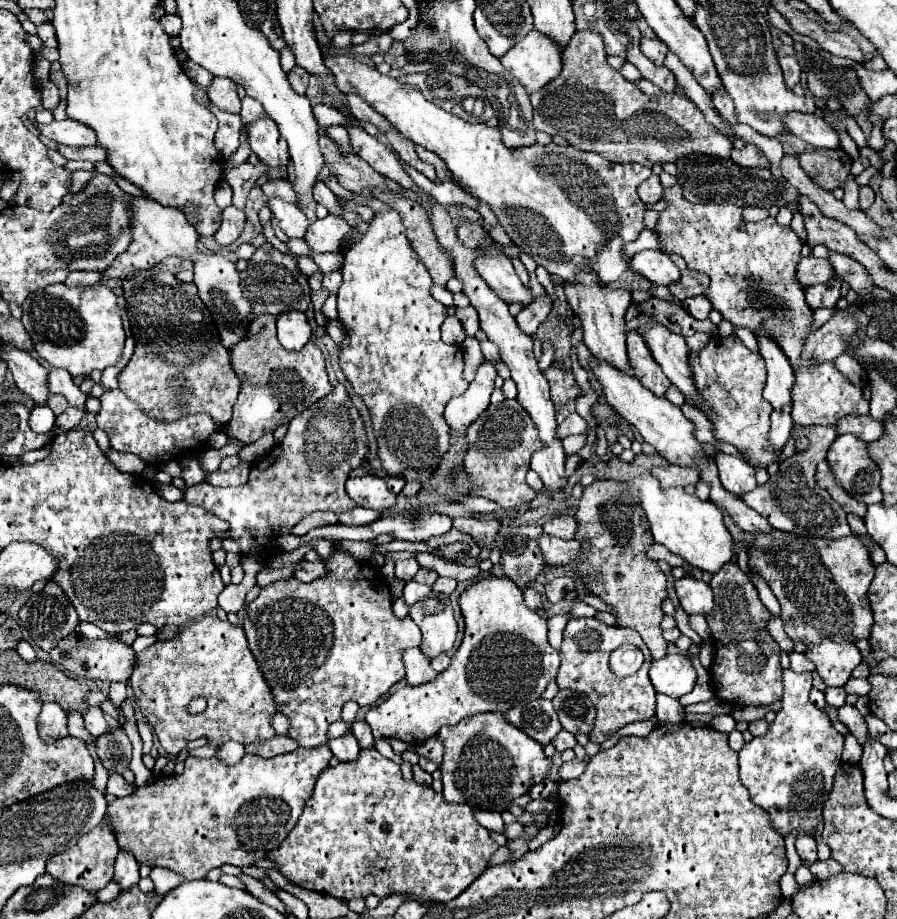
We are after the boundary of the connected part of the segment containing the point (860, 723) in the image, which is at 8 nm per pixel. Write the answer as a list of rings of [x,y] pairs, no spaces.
[[[843,705],[843,707],[839,707],[839,719],[841,719],[841,723],[847,725],[847,729],[857,737],[859,745],[863,747],[867,743],[867,737],[869,737],[863,715],[853,705]]]

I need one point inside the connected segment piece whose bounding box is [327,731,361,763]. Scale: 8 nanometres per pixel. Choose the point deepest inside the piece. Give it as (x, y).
(346, 748)

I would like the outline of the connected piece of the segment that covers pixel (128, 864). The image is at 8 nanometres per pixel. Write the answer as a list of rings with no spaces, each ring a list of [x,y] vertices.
[[[119,851],[117,861],[115,861],[115,883],[121,885],[121,889],[129,889],[139,883],[139,863],[135,857],[127,851]]]

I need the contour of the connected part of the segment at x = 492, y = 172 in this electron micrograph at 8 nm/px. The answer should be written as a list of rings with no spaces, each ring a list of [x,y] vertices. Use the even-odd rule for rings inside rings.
[[[331,53],[329,59],[337,61],[333,77],[343,93],[363,97],[363,101],[387,117],[405,137],[439,155],[471,195],[491,205],[511,241],[533,257],[537,265],[561,277],[565,283],[587,265],[595,269],[597,281],[603,287],[651,291],[651,281],[631,271],[623,255],[625,243],[635,241],[645,229],[643,213],[647,207],[639,199],[637,187],[651,177],[649,167],[639,163],[617,165],[597,153],[555,143],[507,149],[497,127],[467,123],[427,101],[421,91],[405,87],[401,81],[381,75],[375,67],[363,65],[349,55]],[[603,241],[607,241],[607,245],[599,247]]]

